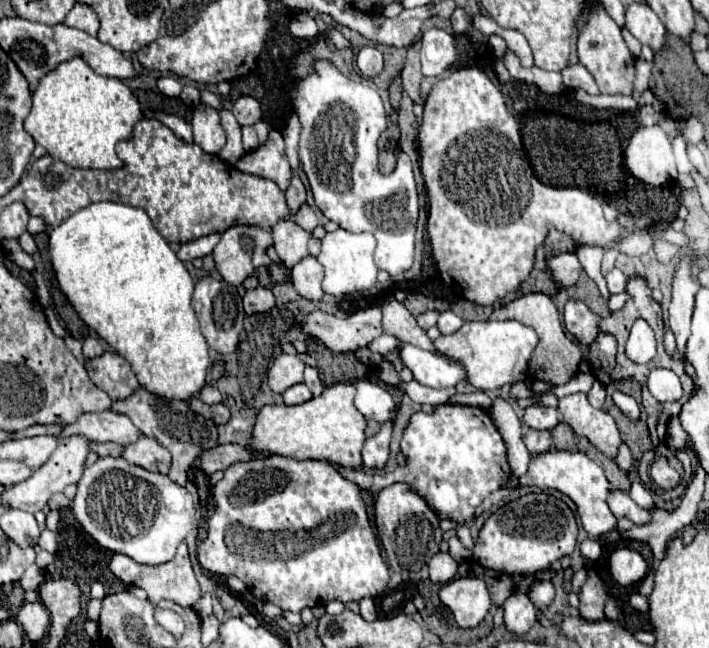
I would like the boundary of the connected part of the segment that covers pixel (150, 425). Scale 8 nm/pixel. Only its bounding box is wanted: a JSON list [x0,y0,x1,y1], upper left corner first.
[111,388,217,478]

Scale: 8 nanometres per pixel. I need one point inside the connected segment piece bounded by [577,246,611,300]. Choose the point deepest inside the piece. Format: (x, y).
(590, 257)

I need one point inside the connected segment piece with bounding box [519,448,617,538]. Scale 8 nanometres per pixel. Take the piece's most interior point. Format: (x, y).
(572, 473)

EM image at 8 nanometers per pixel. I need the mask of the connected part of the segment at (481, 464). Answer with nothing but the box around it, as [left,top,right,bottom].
[331,404,511,524]

